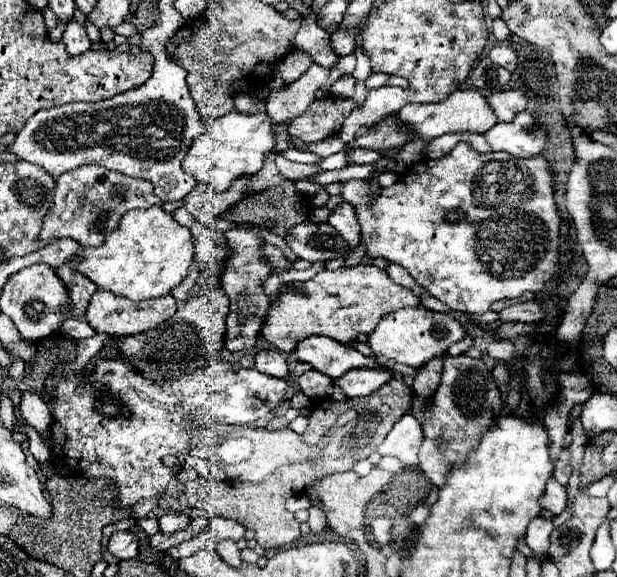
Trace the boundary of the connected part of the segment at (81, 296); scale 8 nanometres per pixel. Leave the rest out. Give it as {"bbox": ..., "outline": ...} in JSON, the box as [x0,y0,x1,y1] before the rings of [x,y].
{"bbox":[57,261,97,317],"outline":[[[69,261],[57,269],[59,277],[69,287],[69,295],[73,299],[73,309],[69,317],[81,317],[89,305],[91,295],[97,291],[97,285],[87,277],[83,277],[75,267],[77,267],[77,261]]]}

